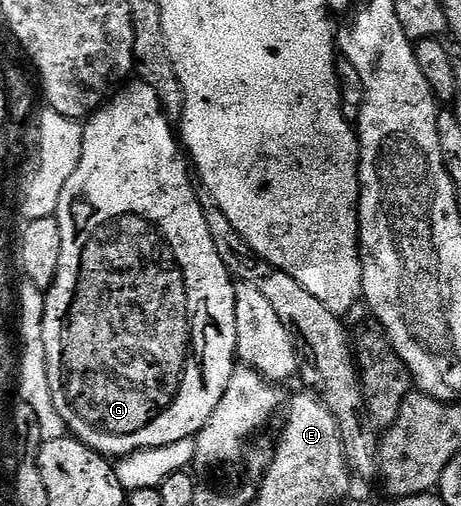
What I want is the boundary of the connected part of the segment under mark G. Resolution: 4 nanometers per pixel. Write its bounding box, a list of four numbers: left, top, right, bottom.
[44,83,237,458]

